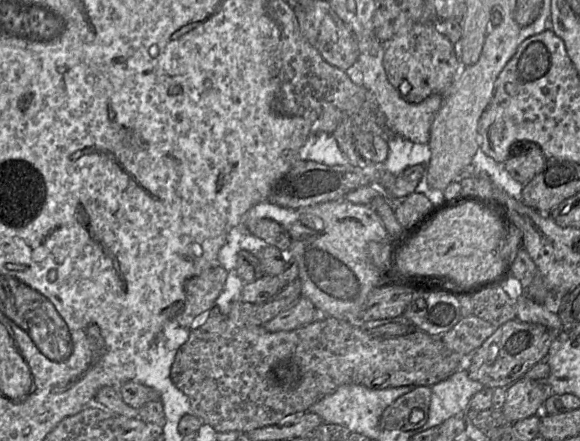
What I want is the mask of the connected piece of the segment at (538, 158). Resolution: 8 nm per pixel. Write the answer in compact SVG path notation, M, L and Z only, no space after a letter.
M533 142L511 146L509 157L503 163L510 176L526 185L543 169L547 158Z

